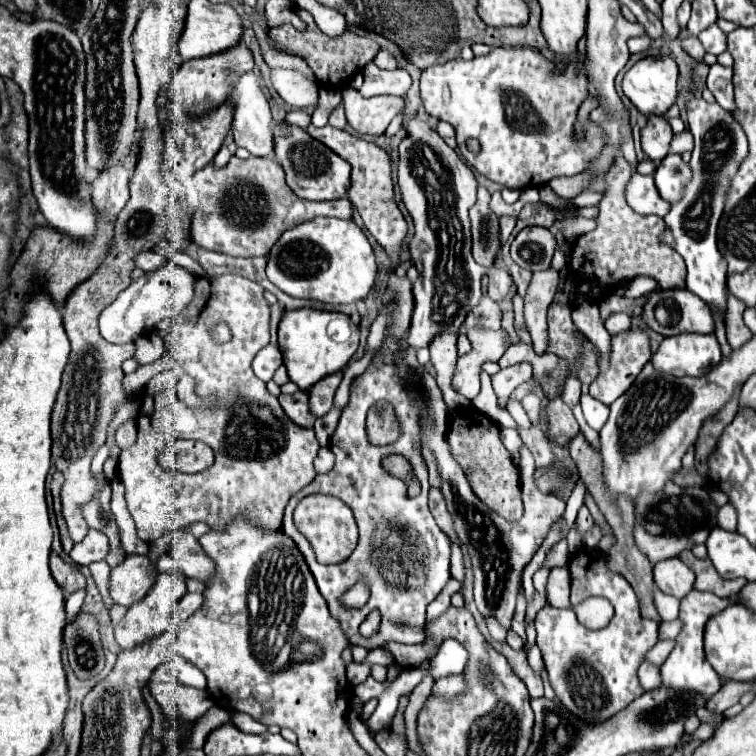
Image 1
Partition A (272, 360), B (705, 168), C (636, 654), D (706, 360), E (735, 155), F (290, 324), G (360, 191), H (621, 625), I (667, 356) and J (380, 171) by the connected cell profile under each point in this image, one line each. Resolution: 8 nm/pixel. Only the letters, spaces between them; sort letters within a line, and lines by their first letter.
A
B E
C H
D I
F
G J

